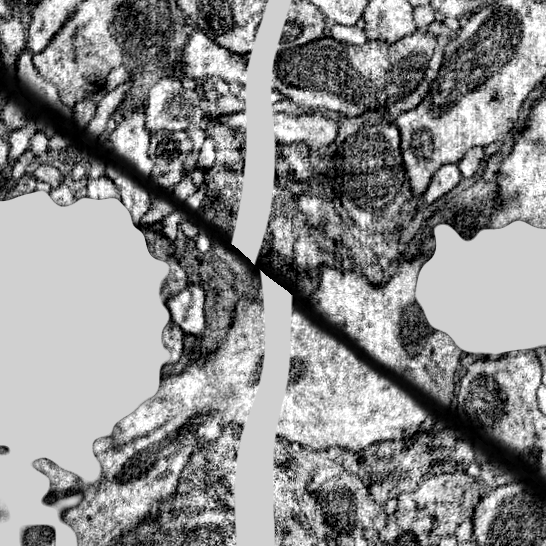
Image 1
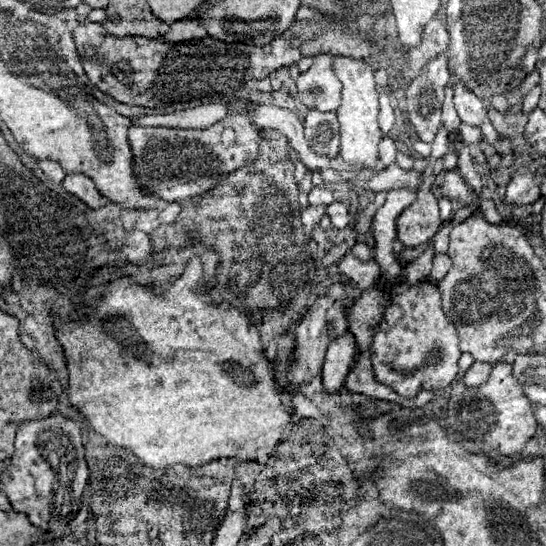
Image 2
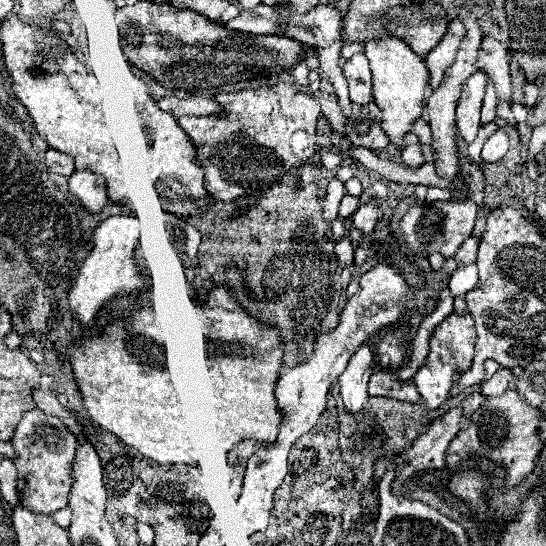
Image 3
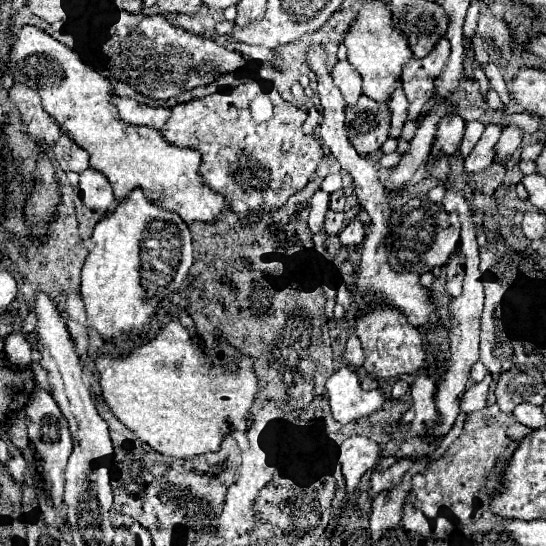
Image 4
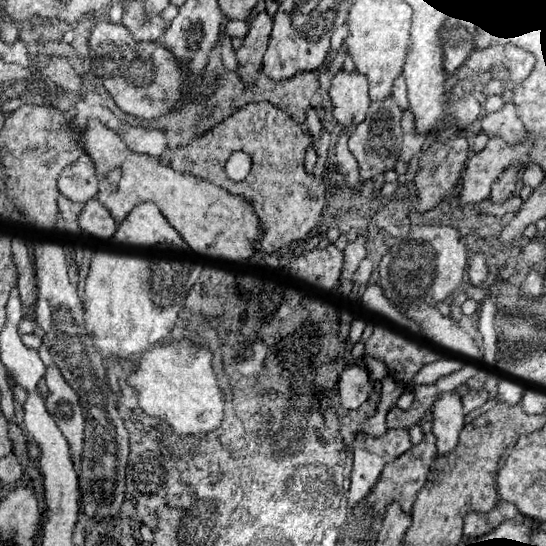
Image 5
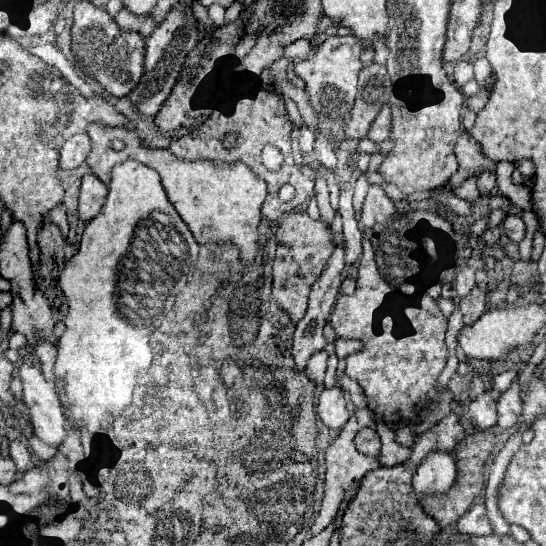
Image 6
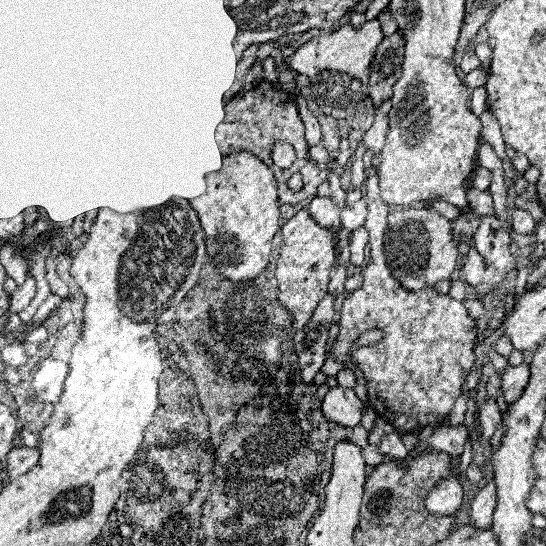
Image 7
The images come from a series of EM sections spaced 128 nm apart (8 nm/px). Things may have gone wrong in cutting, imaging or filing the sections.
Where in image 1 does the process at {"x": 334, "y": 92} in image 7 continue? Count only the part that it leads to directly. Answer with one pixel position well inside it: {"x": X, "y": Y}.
{"x": 170, "y": 108}

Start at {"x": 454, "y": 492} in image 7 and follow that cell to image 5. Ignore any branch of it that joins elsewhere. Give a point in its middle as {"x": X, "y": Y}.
{"x": 448, "y": 420}

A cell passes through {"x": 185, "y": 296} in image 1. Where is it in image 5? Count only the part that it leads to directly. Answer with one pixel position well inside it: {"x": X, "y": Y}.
{"x": 355, "y": 386}

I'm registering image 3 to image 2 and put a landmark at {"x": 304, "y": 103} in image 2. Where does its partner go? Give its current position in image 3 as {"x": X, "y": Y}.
{"x": 343, "y": 98}

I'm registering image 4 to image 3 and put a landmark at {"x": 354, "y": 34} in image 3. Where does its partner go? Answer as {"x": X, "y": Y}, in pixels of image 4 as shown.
{"x": 345, "y": 37}

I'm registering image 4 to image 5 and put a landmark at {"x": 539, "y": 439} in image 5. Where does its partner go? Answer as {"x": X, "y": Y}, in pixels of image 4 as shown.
{"x": 522, "y": 451}

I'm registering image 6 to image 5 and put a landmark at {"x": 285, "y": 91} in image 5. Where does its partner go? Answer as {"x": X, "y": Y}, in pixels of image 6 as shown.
{"x": 276, "y": 70}

